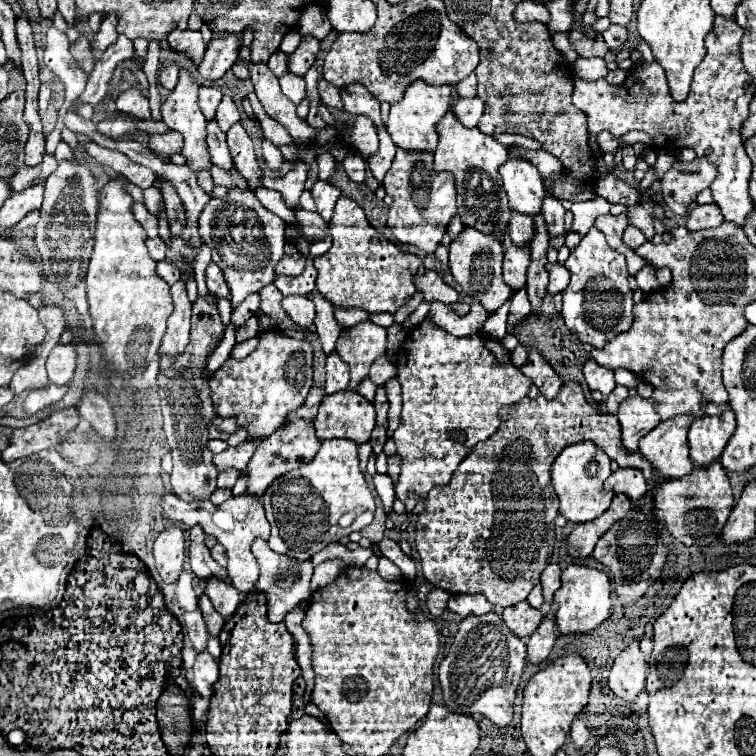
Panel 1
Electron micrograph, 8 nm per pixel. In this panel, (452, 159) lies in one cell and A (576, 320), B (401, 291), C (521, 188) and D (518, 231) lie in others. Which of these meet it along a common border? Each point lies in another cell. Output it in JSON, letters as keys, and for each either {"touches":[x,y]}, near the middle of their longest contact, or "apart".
{"A":"apart","B":"apart","C":{"touches":[502,184]},"D":{"touches":[507,222]}}

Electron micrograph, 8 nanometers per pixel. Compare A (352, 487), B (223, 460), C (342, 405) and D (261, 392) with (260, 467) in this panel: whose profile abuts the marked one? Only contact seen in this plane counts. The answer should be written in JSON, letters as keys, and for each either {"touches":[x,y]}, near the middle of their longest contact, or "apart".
{"A":{"touches":[292,469]},"B":{"touches":[251,456]},"C":{"touches":[316,431]},"D":{"touches":[274,431]}}

